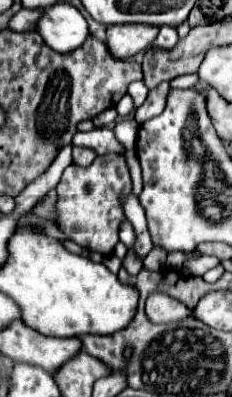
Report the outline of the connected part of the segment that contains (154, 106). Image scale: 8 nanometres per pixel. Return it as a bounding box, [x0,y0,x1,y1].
[135,82,169,124]

